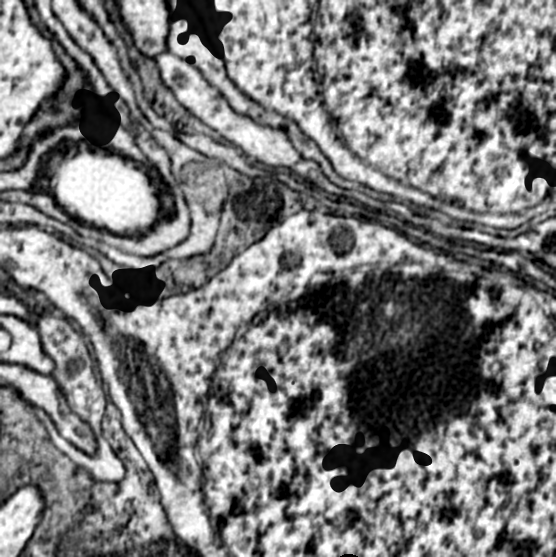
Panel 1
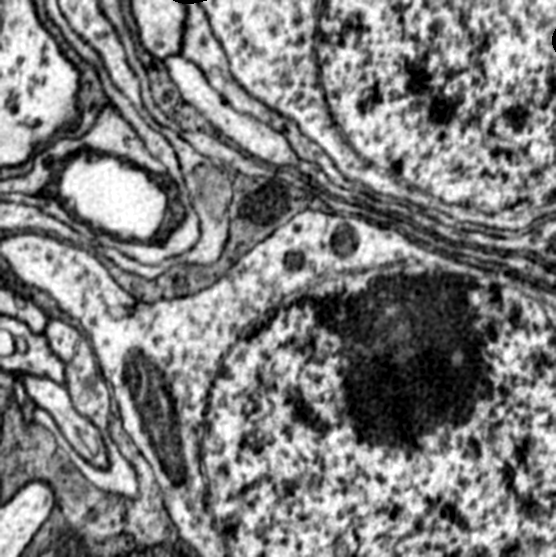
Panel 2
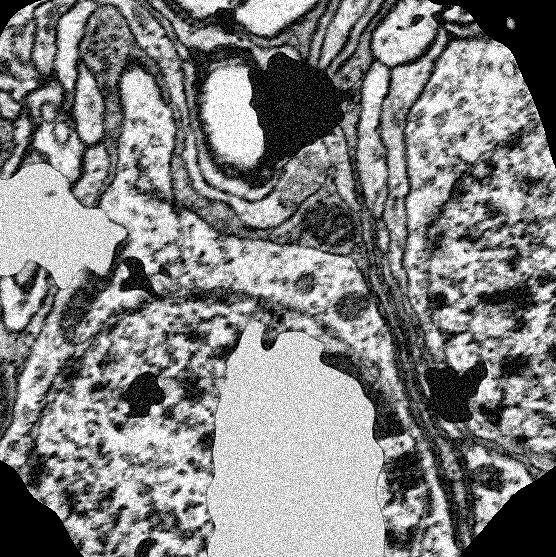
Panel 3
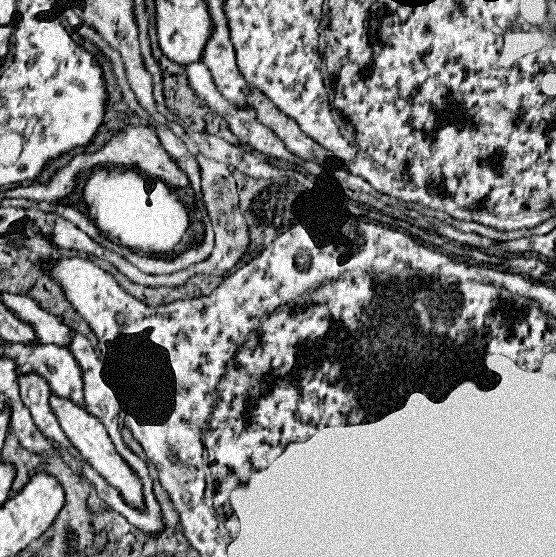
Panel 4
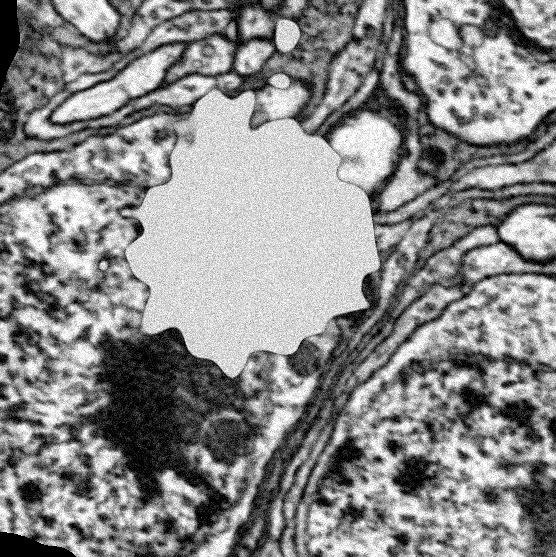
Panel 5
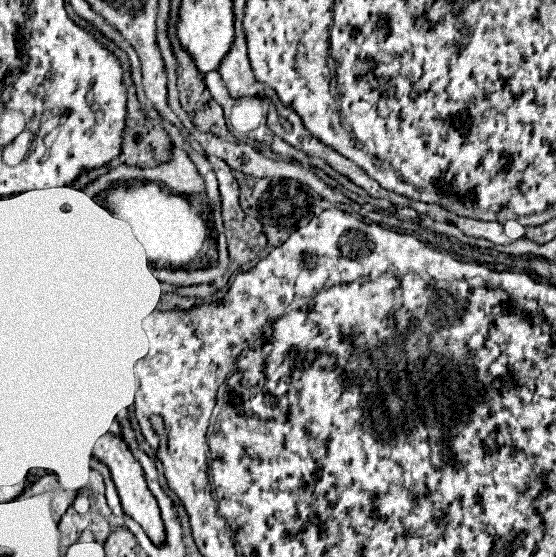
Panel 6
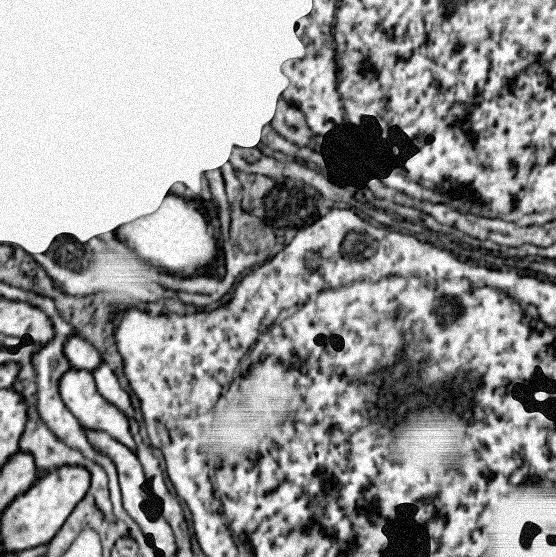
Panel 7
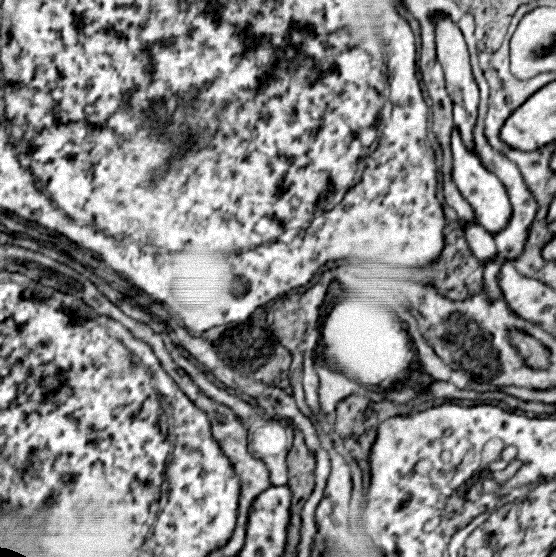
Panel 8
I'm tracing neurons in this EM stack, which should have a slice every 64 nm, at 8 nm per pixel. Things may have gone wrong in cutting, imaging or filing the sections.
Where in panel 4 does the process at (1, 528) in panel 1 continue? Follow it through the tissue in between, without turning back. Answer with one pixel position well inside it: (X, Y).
(25, 518)

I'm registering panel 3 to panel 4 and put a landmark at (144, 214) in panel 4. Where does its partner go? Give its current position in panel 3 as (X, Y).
(240, 135)

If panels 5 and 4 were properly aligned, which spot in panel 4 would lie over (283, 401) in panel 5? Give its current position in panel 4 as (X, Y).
(398, 256)

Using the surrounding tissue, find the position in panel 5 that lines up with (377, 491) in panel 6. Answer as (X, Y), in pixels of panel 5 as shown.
(54, 346)

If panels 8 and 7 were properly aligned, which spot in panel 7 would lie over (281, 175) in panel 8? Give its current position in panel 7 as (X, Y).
(300, 380)

